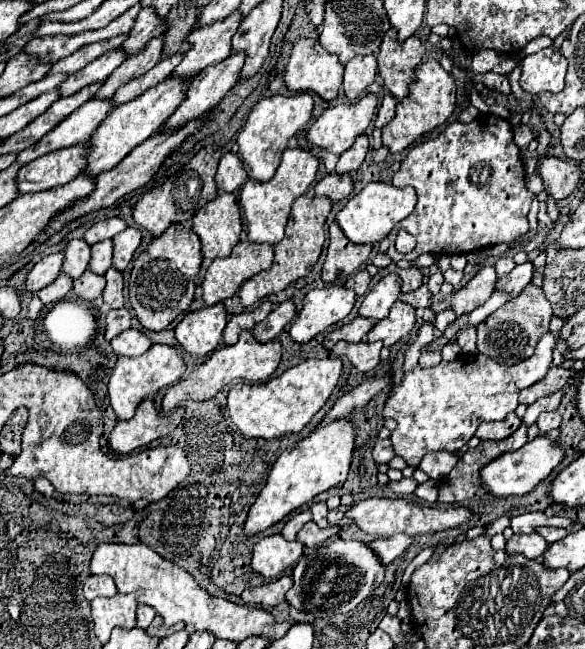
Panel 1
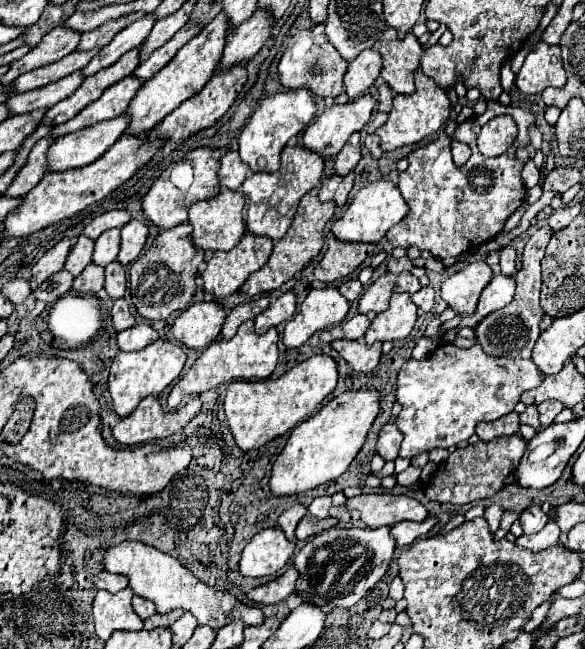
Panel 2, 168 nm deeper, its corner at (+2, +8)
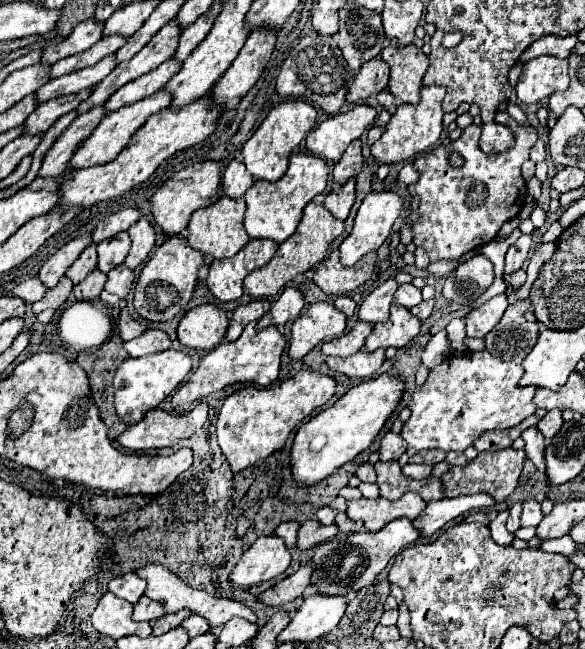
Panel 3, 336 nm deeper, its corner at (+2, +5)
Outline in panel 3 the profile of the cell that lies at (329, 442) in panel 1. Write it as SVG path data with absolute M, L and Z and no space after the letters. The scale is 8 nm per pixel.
M395 370L383 372L379 378L361 382L343 394L333 406L321 410L309 422L305 422L293 440L291 448L291 474L297 484L313 486L337 472L343 464L351 462L359 452L369 448L399 404L403 392L403 380Z

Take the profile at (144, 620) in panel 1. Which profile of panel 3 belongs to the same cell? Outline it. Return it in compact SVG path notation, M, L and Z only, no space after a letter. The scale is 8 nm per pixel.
M141 596L141 600L135 604L135 610L133 610L133 620L137 622L149 622L149 620L155 620L155 618L161 618L165 614L161 602L155 602L147 596Z

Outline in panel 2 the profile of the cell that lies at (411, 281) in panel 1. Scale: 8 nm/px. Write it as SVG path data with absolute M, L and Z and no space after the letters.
M401 273L395 283L395 293L417 293L421 289L419 281L411 273Z

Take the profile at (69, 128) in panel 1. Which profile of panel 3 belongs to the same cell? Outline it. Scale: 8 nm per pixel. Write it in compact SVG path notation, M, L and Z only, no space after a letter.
M173 58L163 62L159 68L151 70L149 74L137 78L137 80L131 80L129 84L121 86L107 102L105 102L105 110L107 112L113 112L115 108L123 108L123 106L129 106L129 104L135 104L139 102L141 98L147 98L155 92L159 92L165 82L181 68L181 62L175 62Z

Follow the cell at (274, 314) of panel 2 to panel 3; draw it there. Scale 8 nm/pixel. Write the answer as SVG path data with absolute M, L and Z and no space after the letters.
M285 288L279 296L279 300L273 304L273 308L261 318L257 320L257 330L263 330L267 326L279 326L279 324L287 324L295 318L299 318L303 310L303 296L299 290L295 288Z

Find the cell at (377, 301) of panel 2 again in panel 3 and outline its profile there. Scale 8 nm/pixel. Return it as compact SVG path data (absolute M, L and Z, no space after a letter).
M389 278L379 288L375 288L359 306L359 312L357 312L359 320L369 324L389 320L389 306L391 306L395 290L397 290L397 282L393 278Z

